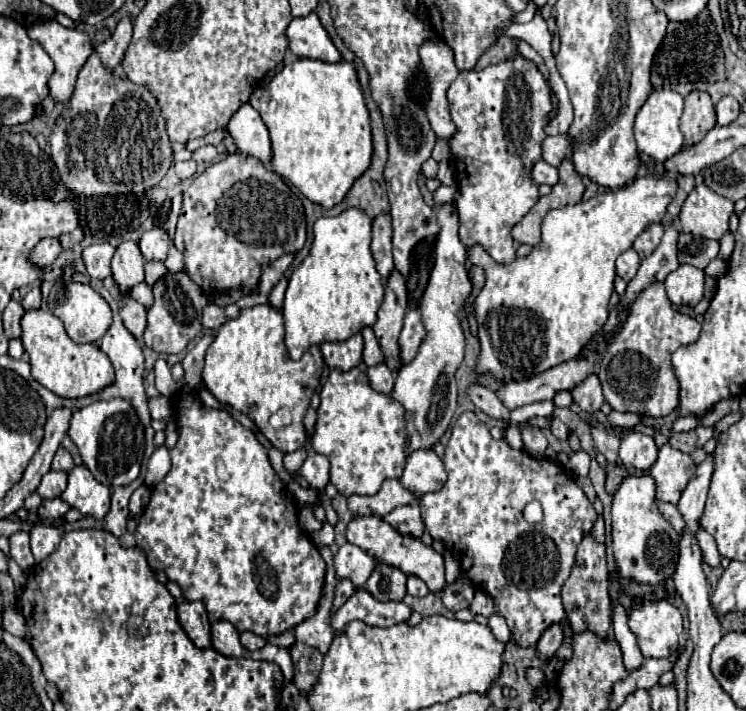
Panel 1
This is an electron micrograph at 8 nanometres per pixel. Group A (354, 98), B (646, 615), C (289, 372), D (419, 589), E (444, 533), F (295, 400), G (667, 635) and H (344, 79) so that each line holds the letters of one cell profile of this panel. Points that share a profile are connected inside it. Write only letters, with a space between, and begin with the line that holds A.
A H
B G
C F
D
E

